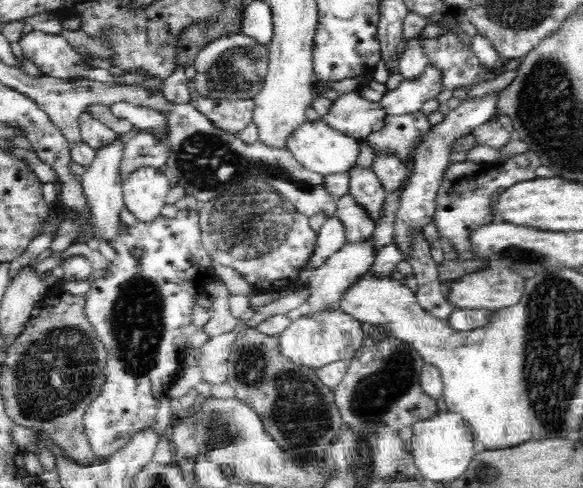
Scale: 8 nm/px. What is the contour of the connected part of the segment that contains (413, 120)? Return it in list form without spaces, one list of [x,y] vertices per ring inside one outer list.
[[[421,110],[410,114],[386,115],[385,125],[364,141],[374,149],[375,154],[391,150],[406,165],[412,142],[418,140],[420,133],[428,132],[429,127],[430,122]]]

